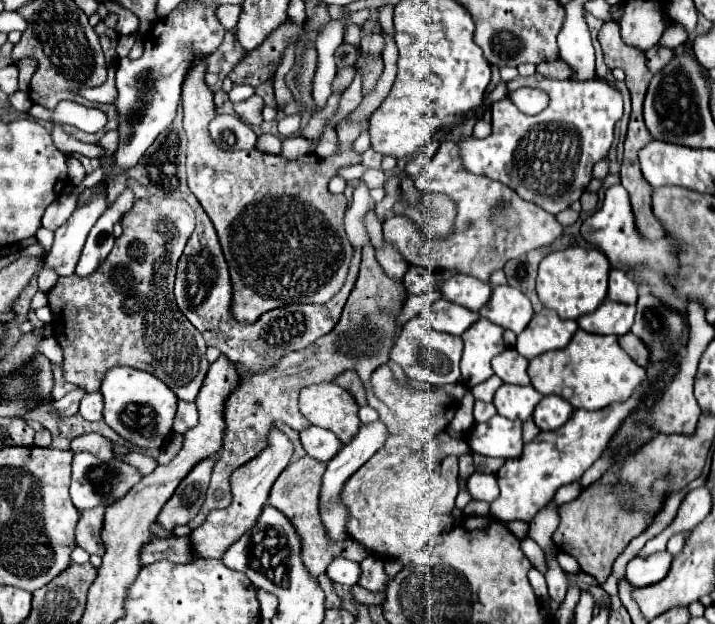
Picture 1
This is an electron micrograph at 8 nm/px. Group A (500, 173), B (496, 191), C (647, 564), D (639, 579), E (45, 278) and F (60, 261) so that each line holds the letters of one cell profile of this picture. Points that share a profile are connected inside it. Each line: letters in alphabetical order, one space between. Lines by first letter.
A
B
C D
E
F

